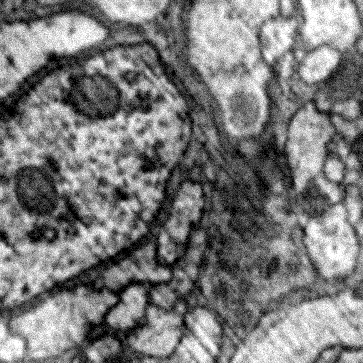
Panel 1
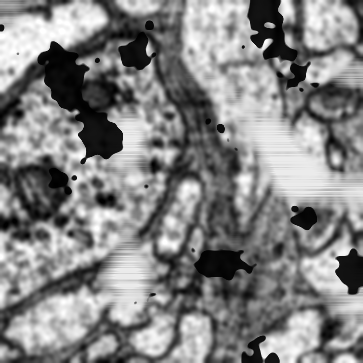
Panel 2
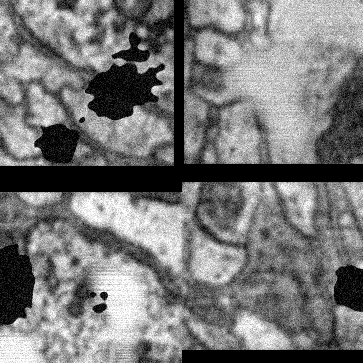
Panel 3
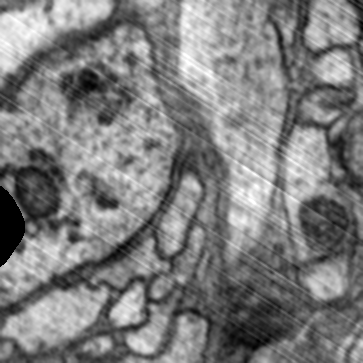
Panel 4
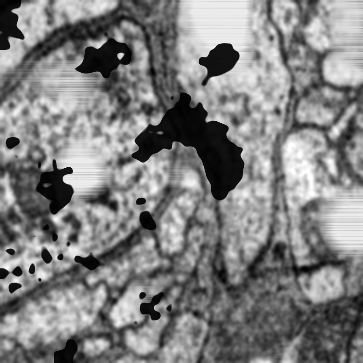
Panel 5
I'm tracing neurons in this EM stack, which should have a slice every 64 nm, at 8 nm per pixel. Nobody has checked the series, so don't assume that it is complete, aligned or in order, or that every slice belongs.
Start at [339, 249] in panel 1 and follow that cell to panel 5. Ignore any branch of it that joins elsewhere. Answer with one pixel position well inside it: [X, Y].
[323, 285]

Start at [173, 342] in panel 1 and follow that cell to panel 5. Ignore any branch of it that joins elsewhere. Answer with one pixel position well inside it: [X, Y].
[146, 339]

